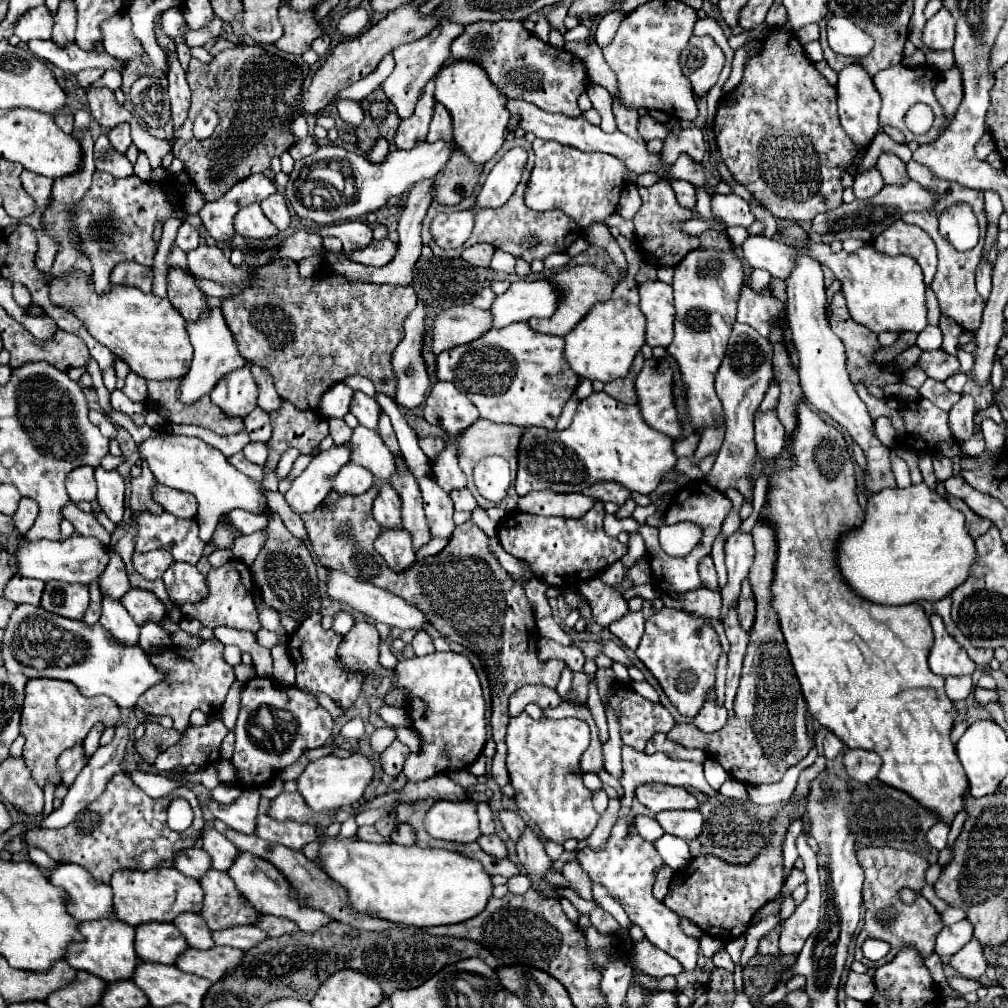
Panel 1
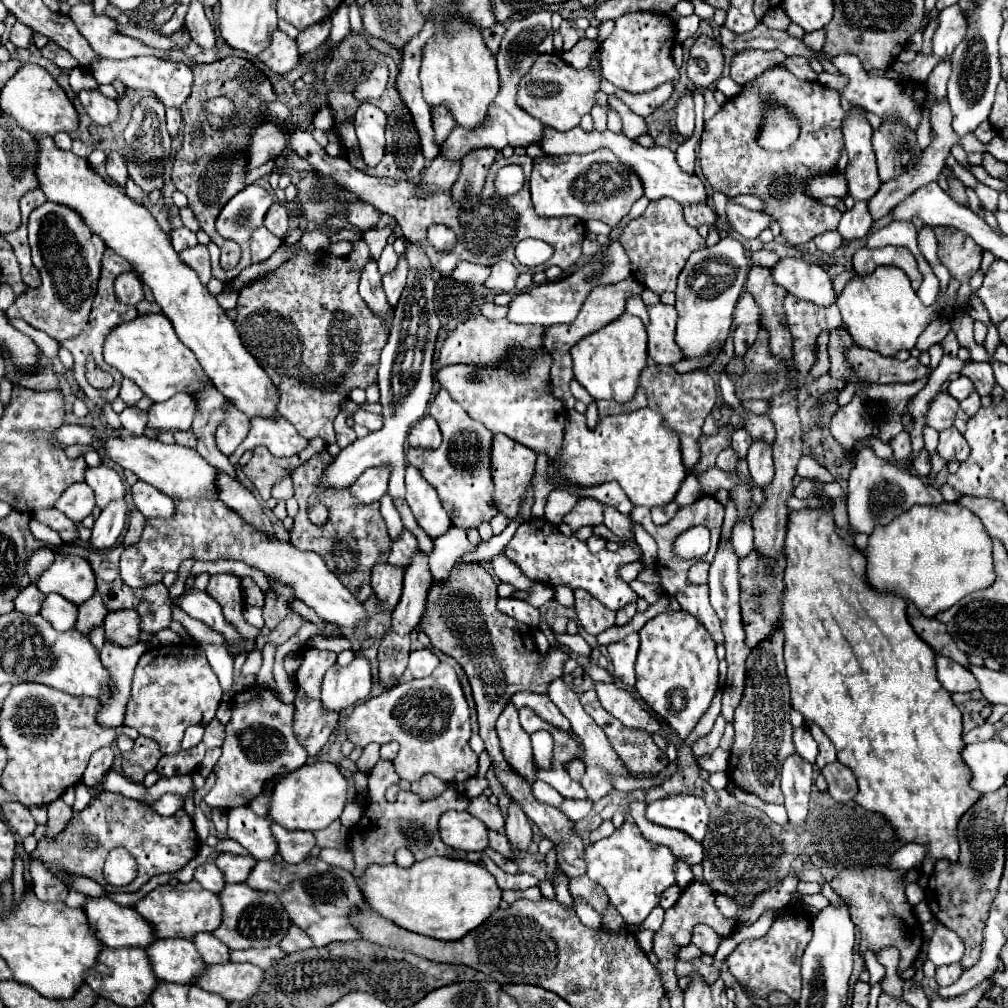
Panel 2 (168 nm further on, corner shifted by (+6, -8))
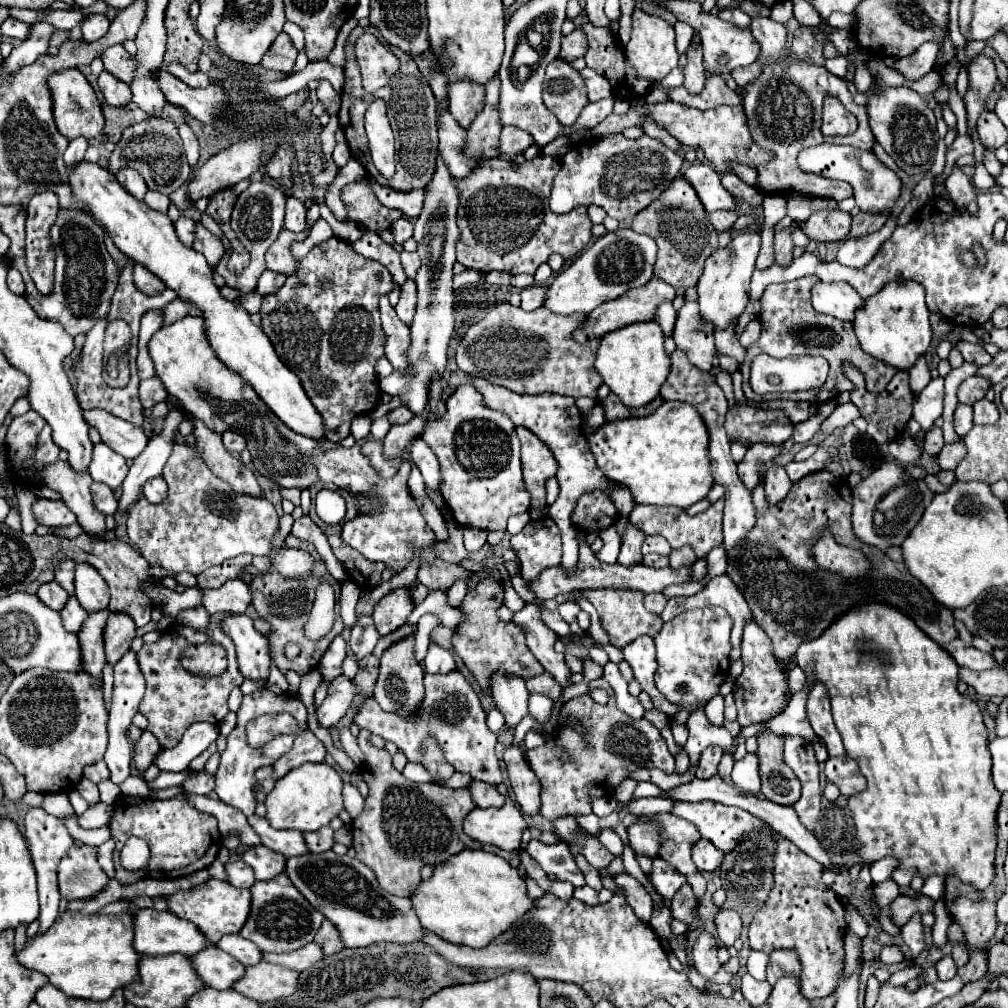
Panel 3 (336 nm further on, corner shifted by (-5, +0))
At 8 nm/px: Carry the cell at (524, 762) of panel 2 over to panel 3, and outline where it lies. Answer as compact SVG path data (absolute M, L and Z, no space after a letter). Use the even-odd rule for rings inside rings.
M497 674L493 684L493 700L495 706L503 712L505 724L515 728L527 716L527 688L523 678Z

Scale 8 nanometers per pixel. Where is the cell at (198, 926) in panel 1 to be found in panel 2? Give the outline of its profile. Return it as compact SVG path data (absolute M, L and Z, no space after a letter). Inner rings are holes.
M198 934L194 938L194 944L200 952L200 956L204 958L206 964L224 964L228 962L228 954L230 954L230 948L224 946L224 942L220 942L218 938L214 938L212 934Z

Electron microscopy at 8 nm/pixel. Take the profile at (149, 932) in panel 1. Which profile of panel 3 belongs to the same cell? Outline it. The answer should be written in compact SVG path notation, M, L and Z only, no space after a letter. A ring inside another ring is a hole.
M207 946L189 956L189 960L199 978L203 980L203 984L217 990L231 988L231 982L239 980L245 970L241 962L237 962L217 946Z

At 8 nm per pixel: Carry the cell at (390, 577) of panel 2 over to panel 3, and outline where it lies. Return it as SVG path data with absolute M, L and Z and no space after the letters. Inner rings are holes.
M407 586L395 588L389 594L385 594L373 612L373 620L379 634L389 634L395 628L403 626L413 608L415 608L413 596Z

